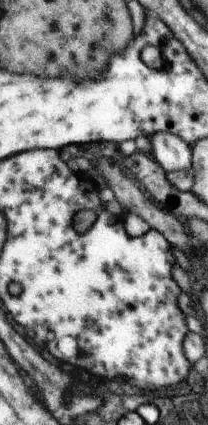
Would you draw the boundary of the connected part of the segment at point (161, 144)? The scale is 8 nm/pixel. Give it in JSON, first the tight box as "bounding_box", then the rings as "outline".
{"bounding_box":[147,132,191,172],"outline":[[[155,132],[147,138],[150,143],[149,154],[165,172],[191,169],[190,145],[179,136],[169,132]]]}

